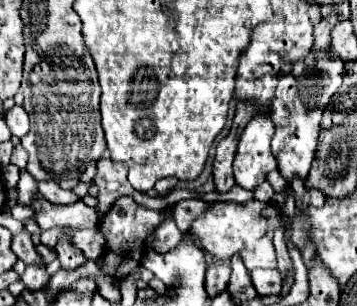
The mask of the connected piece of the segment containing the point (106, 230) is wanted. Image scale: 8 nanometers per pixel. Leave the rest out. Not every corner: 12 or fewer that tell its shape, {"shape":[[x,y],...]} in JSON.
{"shape":[[133,197],[103,215],[109,277],[127,277],[143,259],[145,239],[163,219]]}

